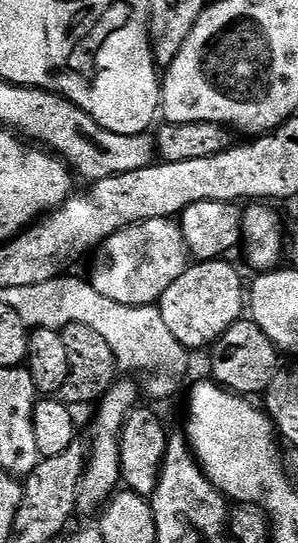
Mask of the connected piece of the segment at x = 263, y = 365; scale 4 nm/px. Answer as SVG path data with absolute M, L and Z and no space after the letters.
M250 317L236 320L209 348L210 371L219 384L247 397L258 397L269 389L280 370L280 351Z

